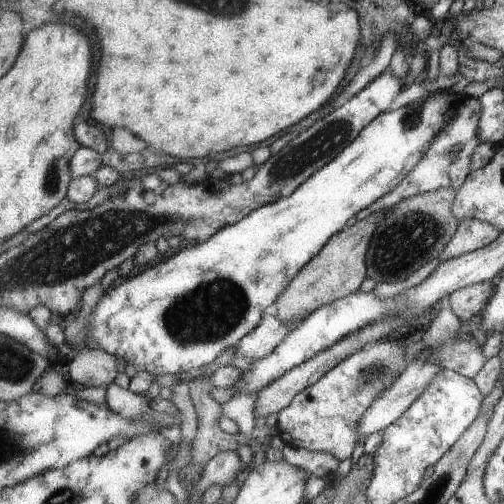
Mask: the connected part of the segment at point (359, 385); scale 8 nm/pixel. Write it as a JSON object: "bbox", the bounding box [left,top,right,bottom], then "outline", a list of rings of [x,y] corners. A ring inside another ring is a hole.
{"bbox":[277,340,408,461],"outline":[[[385,340],[353,353],[321,380],[297,393],[293,402],[278,413],[277,434],[285,444],[311,452],[327,452],[338,461],[351,458],[365,412],[369,412],[373,402],[399,380],[408,366],[405,346]]]}

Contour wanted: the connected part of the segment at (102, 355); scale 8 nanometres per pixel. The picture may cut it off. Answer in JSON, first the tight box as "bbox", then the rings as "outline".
{"bbox":[65,348,119,388],"outline":[[[87,348],[76,354],[65,370],[77,386],[108,388],[119,376],[115,359],[117,358],[113,354],[105,350]]]}

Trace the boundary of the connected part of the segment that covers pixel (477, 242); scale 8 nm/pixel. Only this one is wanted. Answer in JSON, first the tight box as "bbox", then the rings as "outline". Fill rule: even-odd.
{"bbox":[440,218,501,262],"outline":[[[465,218],[460,222],[453,240],[441,254],[440,262],[449,262],[457,256],[485,248],[488,244],[495,242],[499,236],[501,236],[501,230],[497,226],[479,219]]]}

